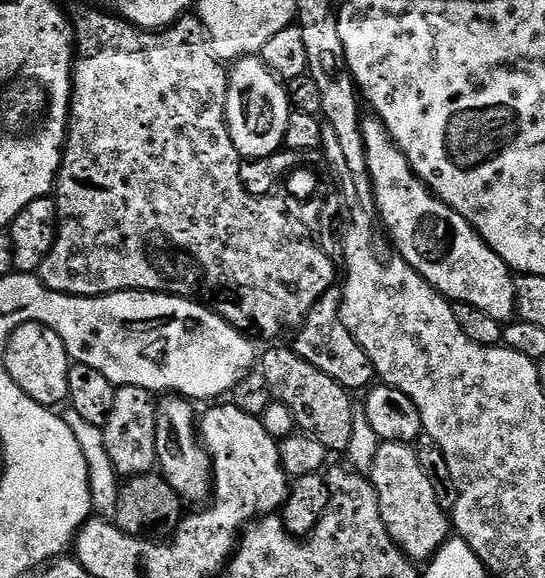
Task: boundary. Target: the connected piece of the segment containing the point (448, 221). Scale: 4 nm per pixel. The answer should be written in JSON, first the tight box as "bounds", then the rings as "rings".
{"bounds":[361,116,517,324],"rings":[[[369,116],[364,119],[361,123],[361,134],[365,137],[365,168],[369,171],[369,181],[371,183],[371,191],[377,197],[377,210],[381,213],[381,218],[385,221],[385,226],[389,229],[389,234],[393,237],[393,242],[397,245],[397,250],[400,257],[405,261],[411,269],[417,271],[438,294],[448,298],[450,303],[453,304],[464,304],[466,306],[473,306],[477,310],[483,311],[487,316],[491,316],[497,322],[502,324],[508,323],[510,319],[514,317],[517,308],[517,287],[515,285],[515,274],[511,267],[500,257],[500,255],[492,249],[485,242],[485,239],[478,234],[475,229],[474,223],[470,219],[466,218],[464,213],[460,210],[454,210],[448,203],[442,200],[440,197],[435,196],[434,191],[430,187],[424,184],[420,178],[418,178],[412,167],[409,164],[408,159],[404,154],[401,153],[400,147],[396,142],[392,141],[386,131],[385,123],[376,116]]]}

